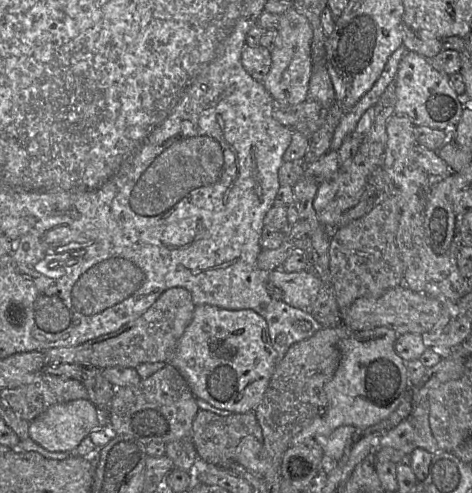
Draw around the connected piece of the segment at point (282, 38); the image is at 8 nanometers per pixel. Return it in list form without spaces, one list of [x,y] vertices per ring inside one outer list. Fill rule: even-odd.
[[[290,6],[279,16],[277,37],[271,55],[271,67],[263,86],[278,105],[297,105],[307,100],[312,71],[312,28],[307,18]]]

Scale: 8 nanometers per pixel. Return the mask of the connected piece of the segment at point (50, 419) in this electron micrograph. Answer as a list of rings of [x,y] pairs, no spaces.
[[[86,399],[55,404],[30,422],[29,437],[51,452],[74,451],[93,430],[101,428],[101,415],[95,405]]]

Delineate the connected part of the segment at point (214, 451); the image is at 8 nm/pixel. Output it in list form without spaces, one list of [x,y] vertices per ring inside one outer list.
[[[199,410],[192,427],[192,441],[199,460],[216,466],[236,462],[240,441],[253,435],[256,424],[255,412],[222,416]]]

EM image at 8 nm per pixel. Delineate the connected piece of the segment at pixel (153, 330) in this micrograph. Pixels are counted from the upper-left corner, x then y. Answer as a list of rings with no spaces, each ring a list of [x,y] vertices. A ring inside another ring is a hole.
[[[181,287],[166,290],[139,318],[116,332],[81,345],[59,347],[44,352],[45,366],[60,364],[92,365],[99,369],[121,366],[136,369],[144,363],[169,362],[184,331],[191,323],[196,305],[188,290]]]

